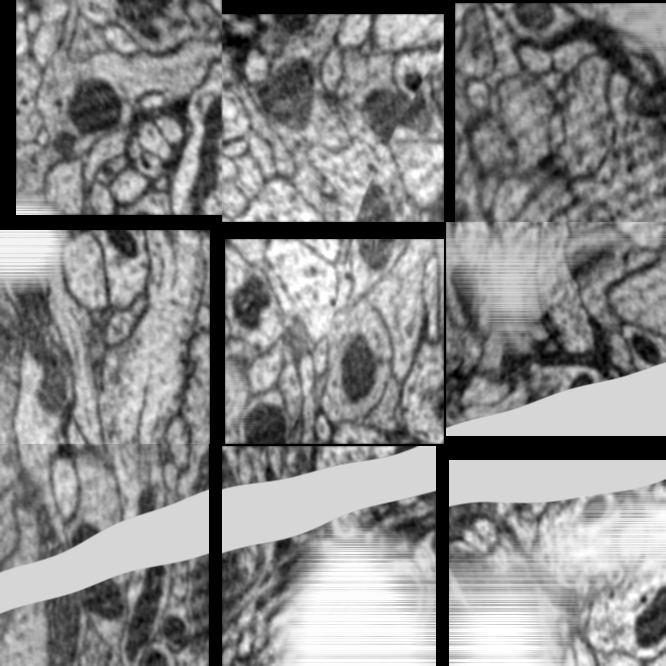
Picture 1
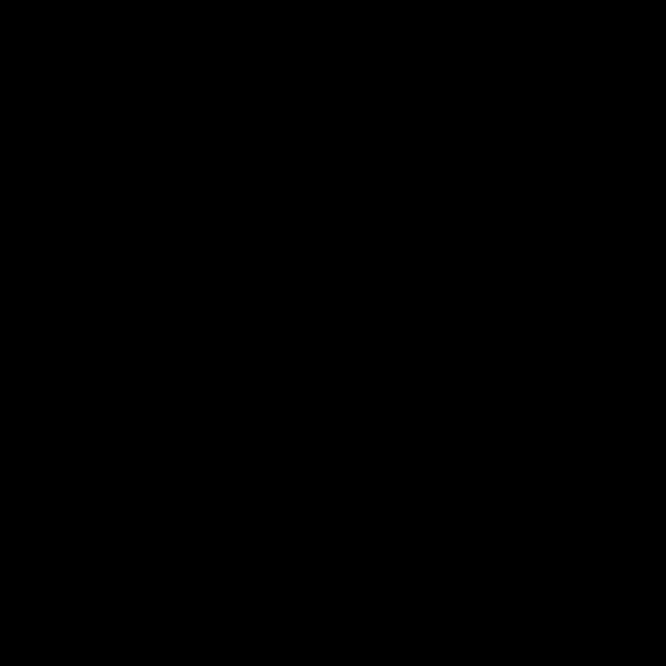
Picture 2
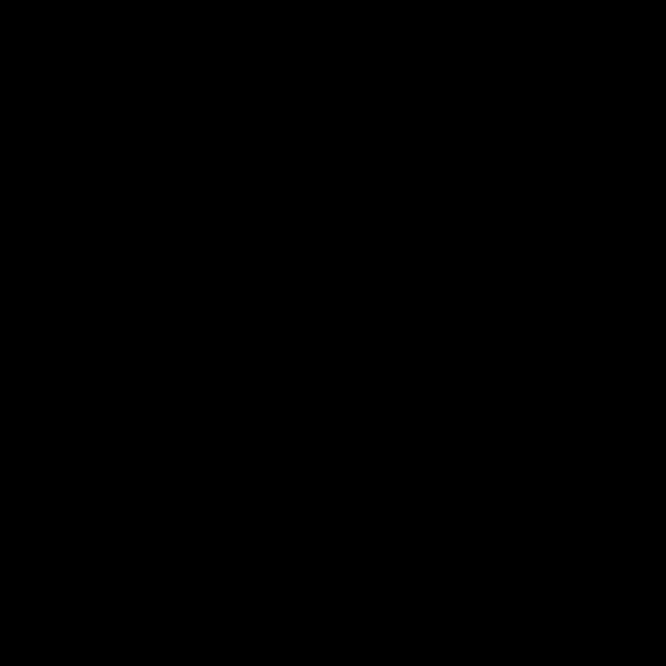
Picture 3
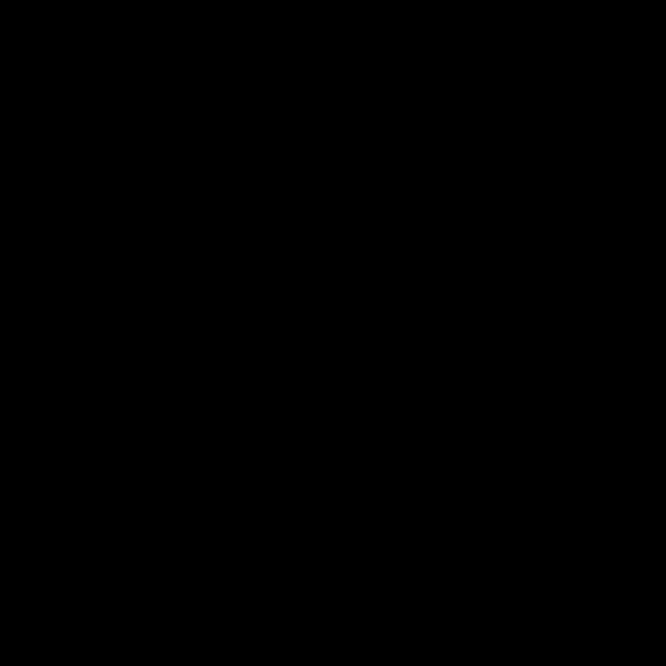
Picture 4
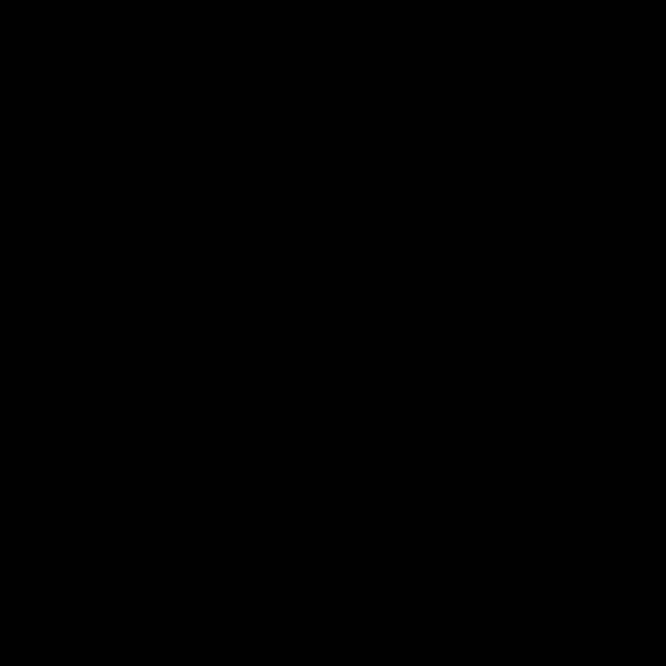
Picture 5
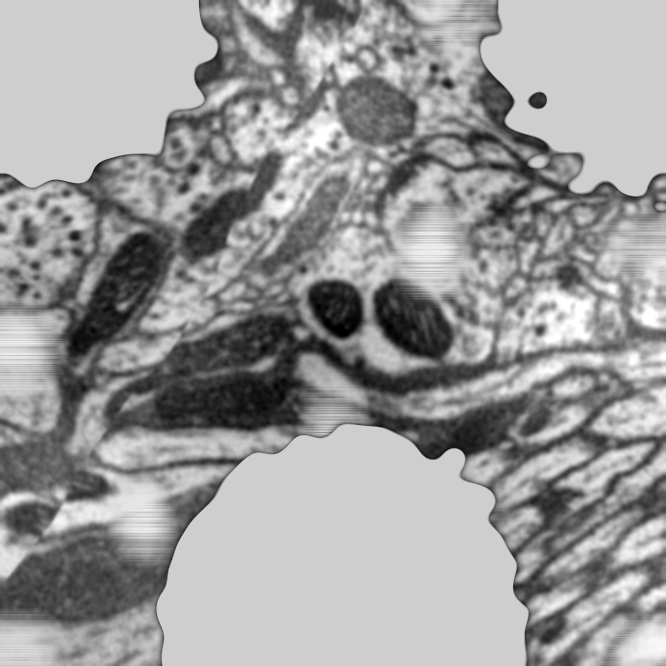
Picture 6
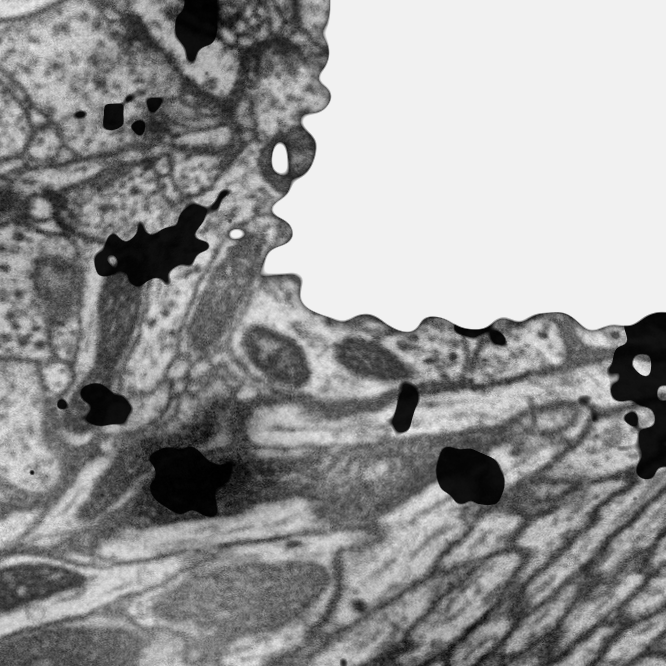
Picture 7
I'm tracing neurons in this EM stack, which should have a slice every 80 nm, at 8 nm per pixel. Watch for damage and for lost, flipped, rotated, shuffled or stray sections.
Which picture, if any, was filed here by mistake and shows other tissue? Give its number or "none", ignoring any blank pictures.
1

